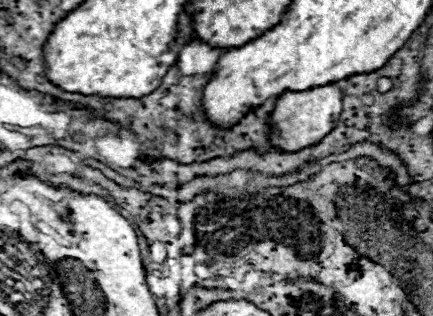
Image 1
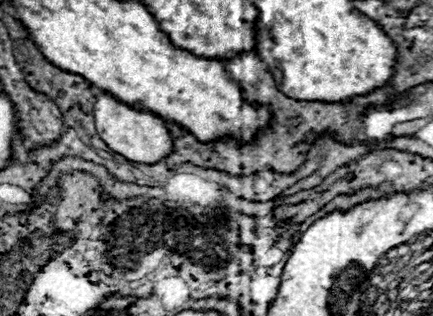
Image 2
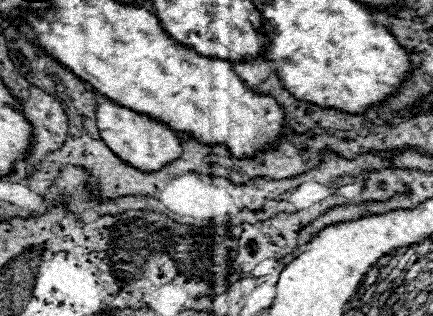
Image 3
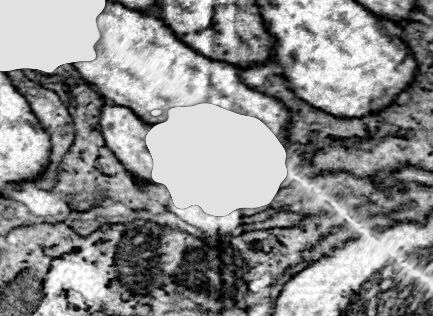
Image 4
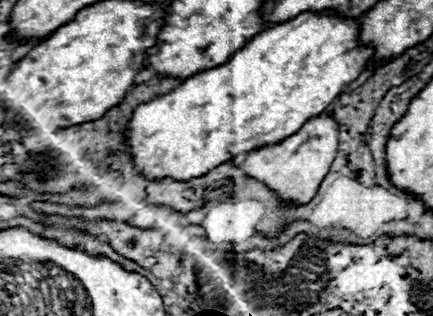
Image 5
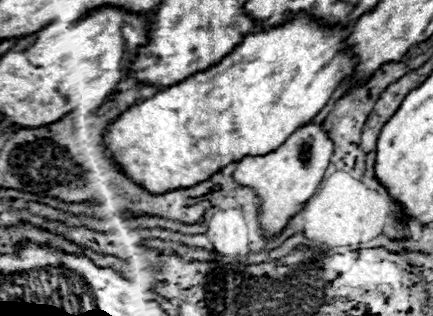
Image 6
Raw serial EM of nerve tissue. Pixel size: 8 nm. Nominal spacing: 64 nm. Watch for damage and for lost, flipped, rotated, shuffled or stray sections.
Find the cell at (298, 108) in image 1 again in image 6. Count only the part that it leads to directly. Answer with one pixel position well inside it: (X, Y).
(283, 179)

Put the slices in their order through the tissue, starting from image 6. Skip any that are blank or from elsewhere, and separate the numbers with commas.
6, 5, 4, 3, 2, 1

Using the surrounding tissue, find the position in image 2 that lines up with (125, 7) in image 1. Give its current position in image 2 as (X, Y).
(307, 9)

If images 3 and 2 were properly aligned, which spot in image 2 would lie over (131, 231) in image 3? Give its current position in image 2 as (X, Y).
(129, 231)

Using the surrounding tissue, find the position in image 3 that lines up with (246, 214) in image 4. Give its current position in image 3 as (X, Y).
(246, 213)

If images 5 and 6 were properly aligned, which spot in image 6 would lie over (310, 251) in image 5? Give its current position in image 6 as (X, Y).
(308, 251)

